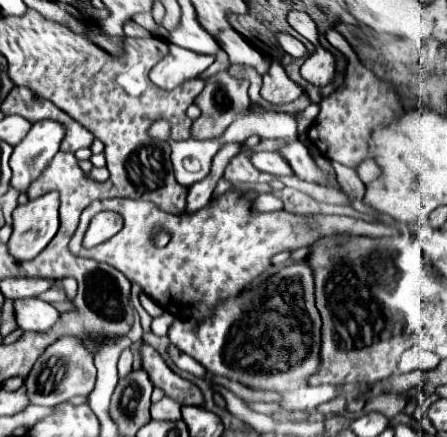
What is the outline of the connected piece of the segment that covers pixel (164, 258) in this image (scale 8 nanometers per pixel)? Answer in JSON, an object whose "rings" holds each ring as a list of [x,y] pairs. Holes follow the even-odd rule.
{"rings":[[[240,191],[214,197],[214,203],[192,215],[170,215],[156,205],[140,199],[106,199],[90,203],[80,217],[76,235],[70,241],[70,251],[80,257],[90,257],[108,263],[122,271],[130,281],[138,283],[144,293],[154,297],[168,313],[188,319],[206,317],[210,309],[226,297],[240,293],[260,273],[270,267],[270,257],[280,251],[294,251],[314,243],[330,233],[348,233],[374,237],[374,223],[340,215],[294,215],[294,213],[250,213],[254,195]],[[100,211],[122,215],[124,227],[108,241],[86,249],[84,233],[90,219]],[[158,231],[170,233],[170,243],[164,249],[154,245]]]}

